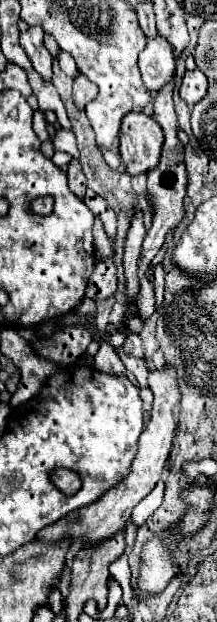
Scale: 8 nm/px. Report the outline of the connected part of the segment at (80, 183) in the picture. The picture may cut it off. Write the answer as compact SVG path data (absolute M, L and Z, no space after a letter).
M72 159L72 161L70 161L66 175L68 175L68 187L70 187L70 191L72 191L76 197L82 199L82 197L84 197L84 191L86 191L86 177L84 177L84 173L82 173L82 165L80 165L78 159Z

